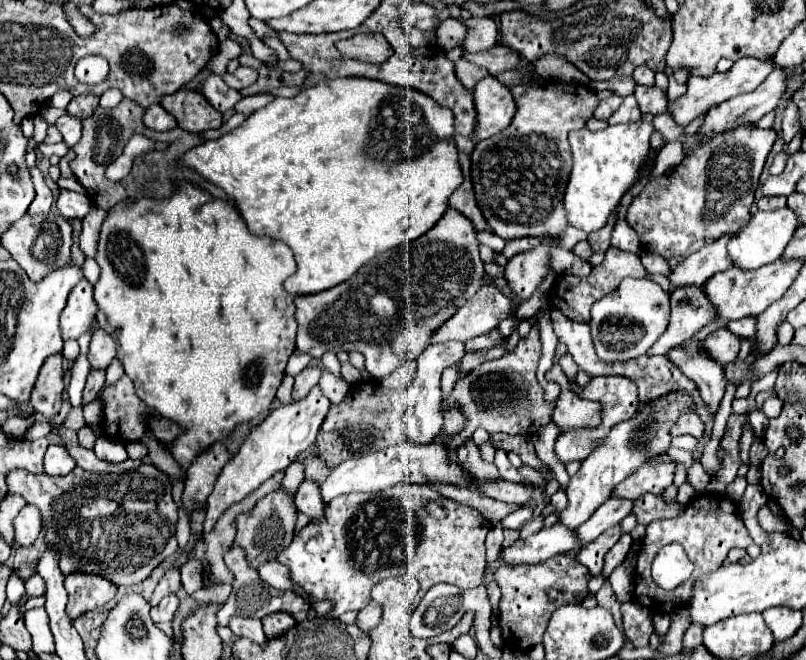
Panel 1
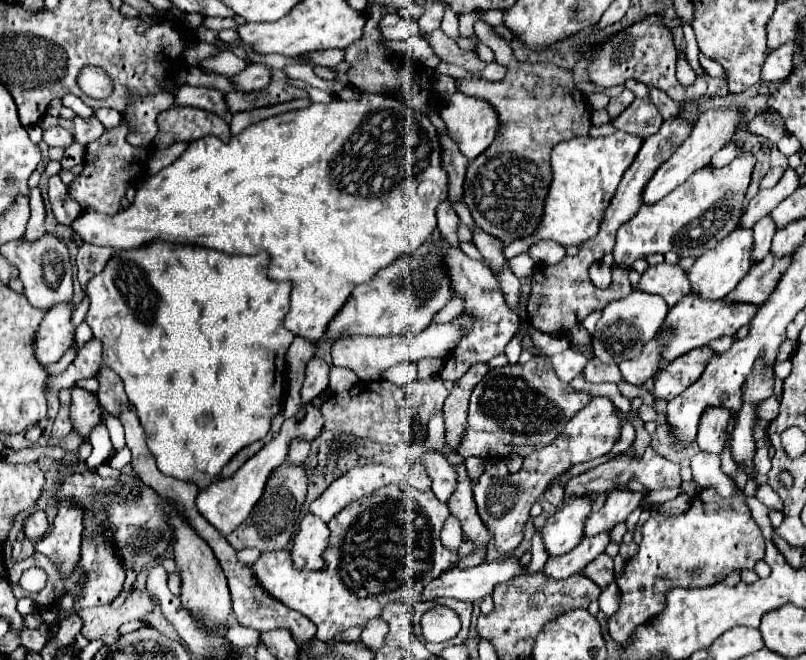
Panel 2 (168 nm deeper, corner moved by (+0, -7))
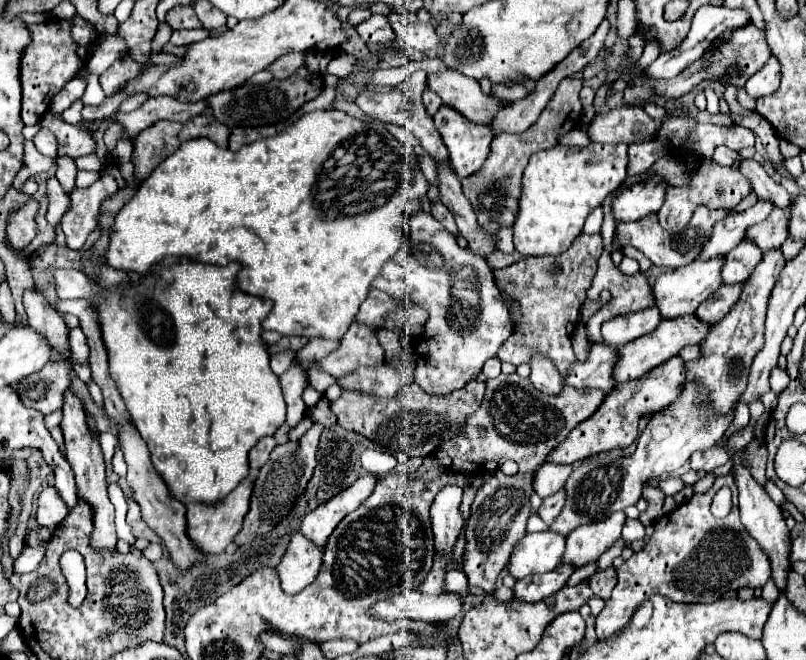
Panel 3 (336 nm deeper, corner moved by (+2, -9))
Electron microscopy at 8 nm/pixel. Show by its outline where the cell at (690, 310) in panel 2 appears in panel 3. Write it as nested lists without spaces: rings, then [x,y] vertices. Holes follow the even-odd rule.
[[[684,315],[684,317],[660,321],[660,325],[656,327],[656,331],[652,331],[650,335],[638,337],[636,341],[632,341],[632,343],[622,345],[620,349],[616,349],[618,361],[614,365],[614,383],[624,383],[624,381],[632,381],[632,379],[638,379],[638,377],[646,375],[648,371],[652,371],[660,363],[664,363],[670,357],[678,355],[678,351],[682,347],[686,347],[686,345],[698,345],[702,341],[702,337],[706,337],[708,329],[710,329],[710,325],[698,321],[692,315]]]

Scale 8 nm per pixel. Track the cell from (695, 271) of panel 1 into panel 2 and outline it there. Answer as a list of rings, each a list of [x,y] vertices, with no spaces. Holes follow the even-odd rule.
[[[654,265],[650,267],[642,279],[638,289],[648,293],[658,293],[666,299],[668,307],[674,307],[678,299],[690,293],[690,285],[686,285],[686,269],[680,265]]]

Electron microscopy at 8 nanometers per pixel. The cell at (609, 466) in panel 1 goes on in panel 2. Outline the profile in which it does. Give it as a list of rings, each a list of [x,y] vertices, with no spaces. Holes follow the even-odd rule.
[[[570,495],[560,511],[550,515],[542,527],[548,555],[564,555],[582,541],[582,527],[594,507],[592,495]]]

